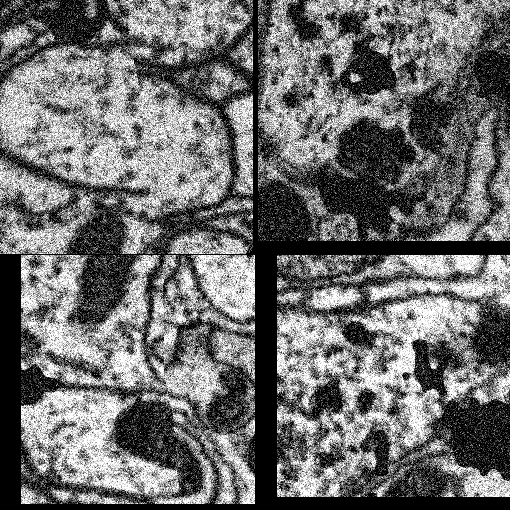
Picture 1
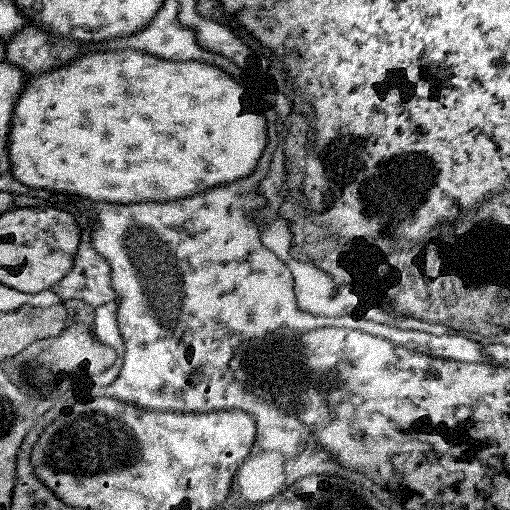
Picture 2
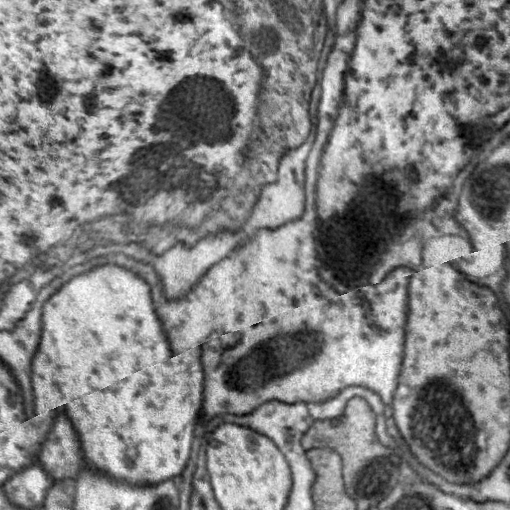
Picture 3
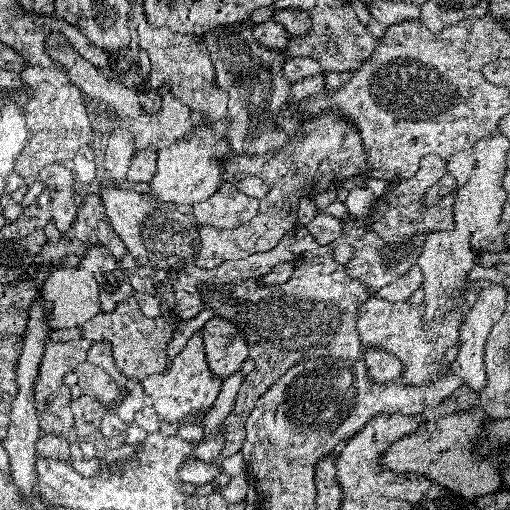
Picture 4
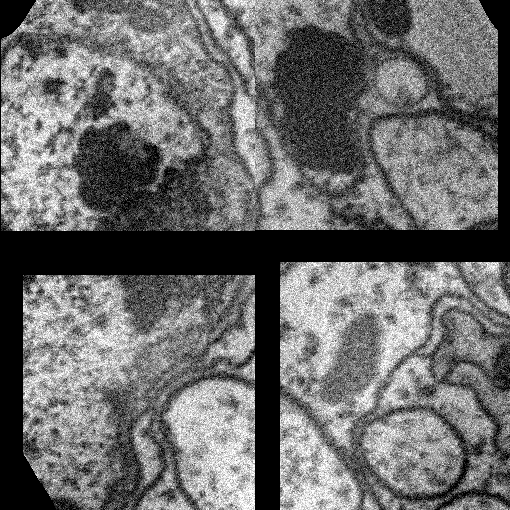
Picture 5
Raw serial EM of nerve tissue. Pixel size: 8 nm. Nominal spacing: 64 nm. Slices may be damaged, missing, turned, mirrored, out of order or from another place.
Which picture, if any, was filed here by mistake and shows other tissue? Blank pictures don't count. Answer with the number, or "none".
4

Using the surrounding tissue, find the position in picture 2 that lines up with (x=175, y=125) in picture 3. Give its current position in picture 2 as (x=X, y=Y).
(x=385, y=167)

